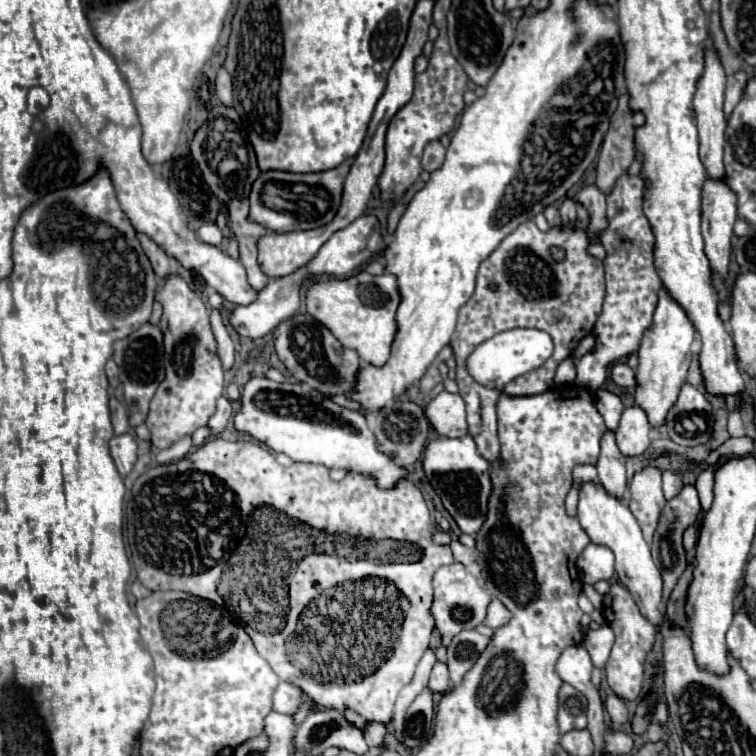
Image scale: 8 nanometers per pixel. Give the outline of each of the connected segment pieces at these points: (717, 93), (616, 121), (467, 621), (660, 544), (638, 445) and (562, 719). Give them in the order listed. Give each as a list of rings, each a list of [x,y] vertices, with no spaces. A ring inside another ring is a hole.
[[[705,48],[705,70],[703,76],[697,80],[697,90],[693,96],[693,108],[697,114],[697,128],[699,128],[699,154],[701,162],[707,168],[707,176],[723,178],[723,144],[725,144],[725,114],[723,114],[723,98],[725,98],[725,70],[721,66],[719,54],[713,48]]]
[[[621,96],[619,108],[611,118],[611,126],[597,162],[595,184],[603,194],[609,194],[613,190],[617,178],[623,176],[635,160],[635,126],[641,126],[643,122],[643,114],[633,114],[627,106],[627,96]]]
[[[453,562],[449,566],[441,566],[433,578],[433,586],[435,596],[431,616],[435,620],[435,632],[439,632],[443,646],[449,646],[451,638],[457,636],[461,630],[475,630],[479,624],[483,624],[487,616],[487,606],[493,596],[479,584],[479,580],[471,572],[467,572],[463,564]]]
[[[683,486],[681,492],[675,498],[671,498],[661,512],[659,526],[657,526],[657,532],[653,534],[653,542],[651,542],[651,554],[653,554],[655,566],[661,570],[663,600],[669,600],[673,586],[677,584],[679,576],[683,574],[683,570],[687,566],[687,554],[685,554],[683,544],[681,544],[681,538],[683,538],[683,532],[697,522],[699,512],[701,512],[701,504],[699,504],[699,496],[697,496],[695,486]]]
[[[631,406],[623,410],[623,416],[619,420],[619,426],[615,430],[617,446],[623,456],[639,456],[647,450],[651,438],[651,426],[647,422],[645,412],[639,406]]]
[[[563,684],[559,690],[559,716],[557,716],[561,734],[587,728],[585,712],[587,712],[585,696],[579,690],[573,690],[573,686]]]

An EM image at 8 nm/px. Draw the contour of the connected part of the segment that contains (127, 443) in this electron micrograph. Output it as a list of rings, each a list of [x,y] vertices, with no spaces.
[[[121,434],[121,436],[113,436],[109,442],[111,448],[111,456],[115,460],[115,466],[119,470],[121,476],[127,476],[137,460],[137,442],[131,434]]]

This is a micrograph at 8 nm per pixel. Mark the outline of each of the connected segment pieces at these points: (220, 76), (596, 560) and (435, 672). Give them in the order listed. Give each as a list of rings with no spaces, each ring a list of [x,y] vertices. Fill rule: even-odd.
[[[221,68],[217,72],[217,82],[215,82],[215,92],[217,92],[217,98],[225,104],[225,106],[231,106],[233,104],[233,96],[231,96],[231,76],[225,68]]]
[[[587,544],[585,550],[577,558],[577,566],[581,570],[581,580],[585,584],[595,584],[599,580],[609,580],[615,572],[613,552],[605,546]]]
[[[435,662],[429,678],[429,690],[435,694],[445,694],[449,690],[449,670],[447,664]]]

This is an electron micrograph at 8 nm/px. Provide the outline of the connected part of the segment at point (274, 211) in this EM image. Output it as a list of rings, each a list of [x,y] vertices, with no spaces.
[[[345,160],[341,166],[313,174],[291,174],[291,172],[263,172],[253,184],[249,202],[253,222],[263,224],[273,232],[295,232],[311,230],[329,224],[339,208],[345,176],[349,174],[353,160]]]

